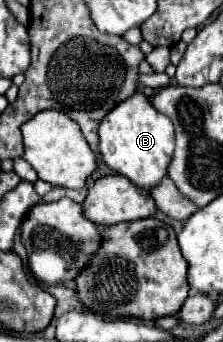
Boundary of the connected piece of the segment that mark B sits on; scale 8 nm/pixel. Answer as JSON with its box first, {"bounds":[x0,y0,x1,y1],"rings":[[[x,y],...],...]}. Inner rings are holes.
{"bounds":[98,91,174,191],"rings":[[[136,91],[132,97],[116,105],[112,113],[104,115],[98,127],[98,139],[104,163],[116,173],[128,177],[134,185],[150,191],[152,185],[166,175],[174,147],[174,127],[164,113],[152,107],[150,99],[142,91]]]}

